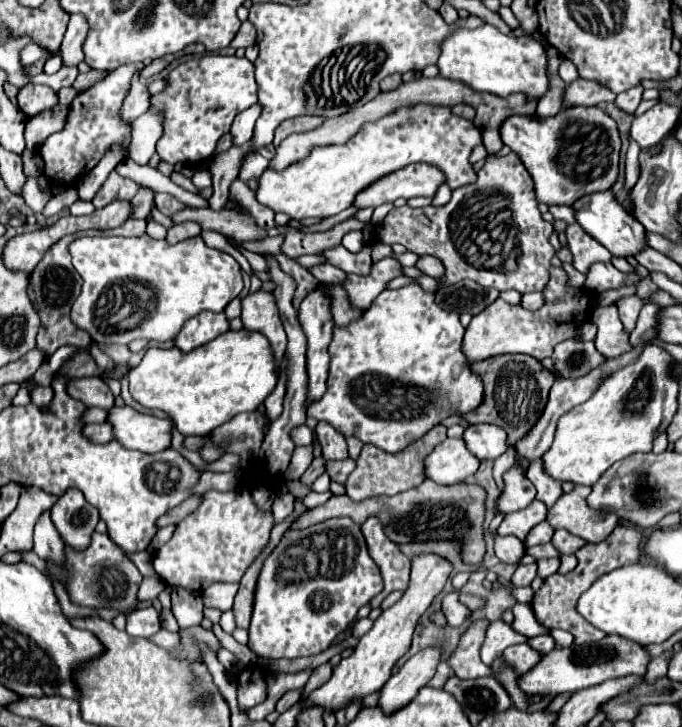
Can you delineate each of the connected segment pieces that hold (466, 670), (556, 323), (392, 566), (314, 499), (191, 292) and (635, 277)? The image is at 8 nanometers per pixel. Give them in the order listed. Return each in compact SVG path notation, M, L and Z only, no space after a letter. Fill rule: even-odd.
M485 618L471 622L467 632L461 636L455 652L447 658L447 664L449 664L449 668L453 668L455 676L459 676L459 678L493 676L493 668L485 666L479 658L479 648L483 646L487 626L489 626L489 622Z
M551 268L551 280L545 294L545 306L537 312L529 312L521 306L513 306L501 298L483 308L477 316L473 316L471 324L465 328L465 336L461 342L461 350L469 364L487 360L499 354L529 354L537 360L543 360L553 354L553 348L569 338L579 340L579 326L587 318L587 308L591 302L591 294L581 288L569 290L565 288L565 272L563 268ZM589 294L589 296L587 296Z
M371 516L367 522L363 522L361 530L367 540L369 554L383 574L383 591L369 602L374 609L378 608L391 592L406 590L409 580L409 558L399 550L395 542L391 542L385 536L383 524L377 520L377 516Z
M325 492L325 494L309 494L309 496L305 496L301 502L303 502L307 508L315 508L315 506L327 502L331 496L333 496L331 492Z
M147 234L139 238L83 236L69 244L69 254L73 258L75 270L83 278L83 290L71 308L71 320L75 326L89 332L91 338L99 344L123 344L131 340L127 336L129 332L107 334L95 322L95 306L99 296L119 282L133 280L145 284L155 292L155 310L151 310L151 314L137 326L141 330L141 336L153 342L173 340L185 320L193 318L201 310L223 312L225 306L243 290L241 270L233 256L209 248L201 236L183 240L175 246L167 244L165 240L153 240Z
M595 262L589 272L585 274L585 290L591 292L603 292L609 288L625 288L625 286L637 286L643 278L647 277L649 272L640 264L635 272L621 272L617 268L613 268L609 262Z

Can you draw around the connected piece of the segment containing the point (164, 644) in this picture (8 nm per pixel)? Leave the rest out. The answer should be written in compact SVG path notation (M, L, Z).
M159 630L155 636L151 636L149 638L153 644L157 644L157 646L161 646L161 648L165 648L165 650L169 650L169 648L173 648L175 644L179 644L179 636L175 634L175 632L167 632L167 630Z

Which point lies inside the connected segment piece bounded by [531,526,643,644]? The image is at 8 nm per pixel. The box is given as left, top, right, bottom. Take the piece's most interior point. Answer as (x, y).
(554, 603)

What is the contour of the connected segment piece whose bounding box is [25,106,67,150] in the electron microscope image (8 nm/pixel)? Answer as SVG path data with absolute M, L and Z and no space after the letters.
M55 106L51 110L27 118L27 126L25 126L27 150L37 150L39 144L43 144L43 140L47 140L49 134L63 128L65 118L67 118L67 108L63 106Z

